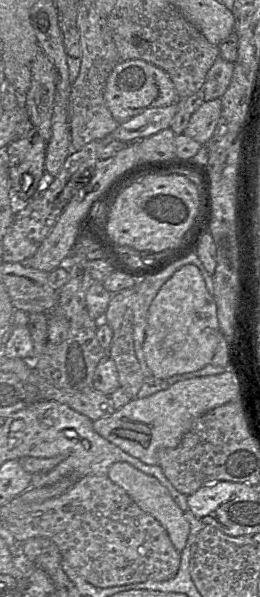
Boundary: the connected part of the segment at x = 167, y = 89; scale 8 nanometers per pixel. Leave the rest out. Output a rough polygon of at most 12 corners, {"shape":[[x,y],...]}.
{"shape":[[142,59],[120,61],[104,101],[124,123],[178,104],[169,75]]}

